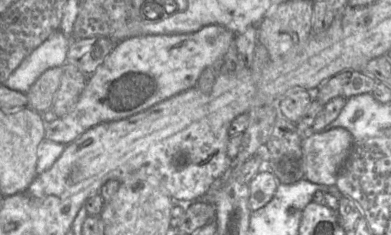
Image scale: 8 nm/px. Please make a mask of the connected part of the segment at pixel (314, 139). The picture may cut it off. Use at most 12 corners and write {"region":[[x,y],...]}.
{"region":[[344,128],[303,135],[305,179],[336,185],[353,143]]}

